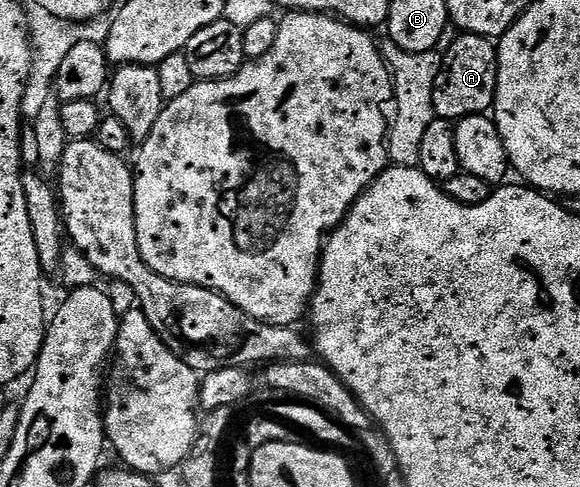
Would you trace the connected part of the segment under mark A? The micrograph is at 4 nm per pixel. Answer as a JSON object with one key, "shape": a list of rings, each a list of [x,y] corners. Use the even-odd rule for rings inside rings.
{"shape":[[[461,33],[452,43],[447,43],[448,50],[443,51],[444,63],[438,72],[438,80],[434,84],[434,112],[438,118],[459,120],[475,114],[488,114],[496,102],[496,85],[498,84],[498,56],[496,46],[489,39],[477,34]]]}

